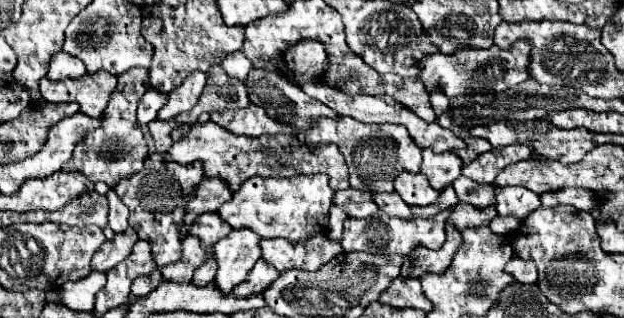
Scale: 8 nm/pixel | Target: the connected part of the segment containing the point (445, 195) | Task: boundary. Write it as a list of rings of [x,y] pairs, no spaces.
[[[447,186],[443,192],[441,192],[441,196],[439,196],[439,200],[435,202],[435,204],[431,204],[431,206],[423,206],[423,208],[411,208],[411,212],[415,214],[415,216],[435,216],[435,214],[439,214],[441,210],[447,210],[447,208],[453,208],[455,204],[459,202],[459,198],[455,196],[455,190],[451,188],[451,186]]]

